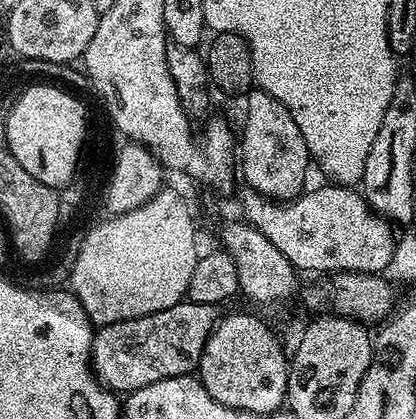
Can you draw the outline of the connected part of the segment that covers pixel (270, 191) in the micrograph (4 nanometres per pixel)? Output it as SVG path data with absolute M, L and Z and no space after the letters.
M259 87L247 94L248 114L244 117L244 138L238 141L238 165L242 170L242 181L253 193L271 197L274 201L291 201L305 192L304 180L308 177L310 158L306 139L298 131L298 123L274 95L263 93Z

